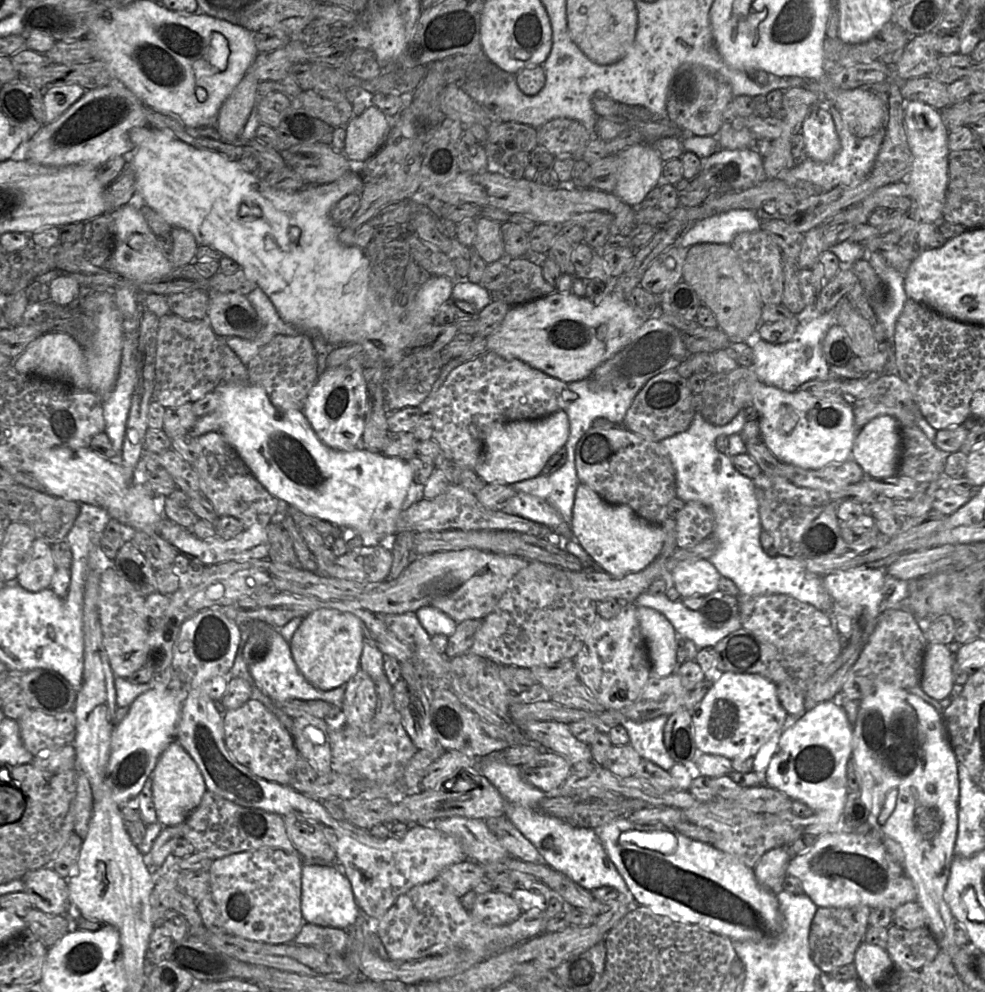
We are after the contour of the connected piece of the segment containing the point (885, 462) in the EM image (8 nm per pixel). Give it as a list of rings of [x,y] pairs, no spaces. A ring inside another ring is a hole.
[[[879,416],[858,431],[851,458],[866,475],[885,479],[897,475],[901,453],[899,422],[891,416]]]

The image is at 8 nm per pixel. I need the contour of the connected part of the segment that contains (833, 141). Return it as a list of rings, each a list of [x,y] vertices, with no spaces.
[[[824,106],[813,107],[801,126],[805,156],[818,162],[832,159],[840,149],[833,118]]]

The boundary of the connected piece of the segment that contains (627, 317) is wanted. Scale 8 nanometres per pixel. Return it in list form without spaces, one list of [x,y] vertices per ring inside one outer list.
[[[554,291],[547,296],[511,306],[500,326],[486,337],[487,347],[504,358],[520,360],[548,376],[571,383],[587,377],[597,366],[622,350],[644,320],[625,299],[613,292],[600,302],[592,302],[572,292]]]

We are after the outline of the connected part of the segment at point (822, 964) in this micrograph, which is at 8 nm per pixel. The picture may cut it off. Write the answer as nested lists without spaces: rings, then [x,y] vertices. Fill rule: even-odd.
[[[860,905],[851,908],[818,907],[811,923],[809,947],[814,964],[824,973],[854,963],[855,953],[863,942],[869,926],[871,908]]]

